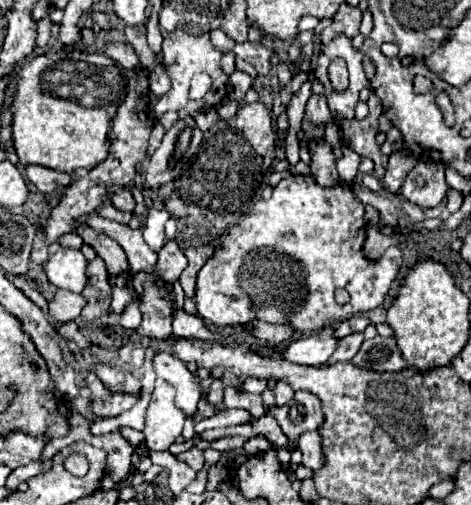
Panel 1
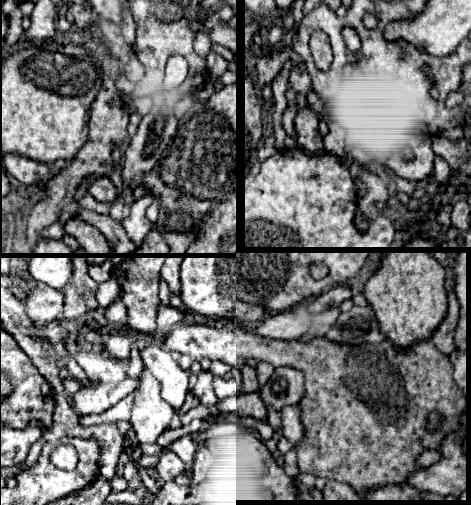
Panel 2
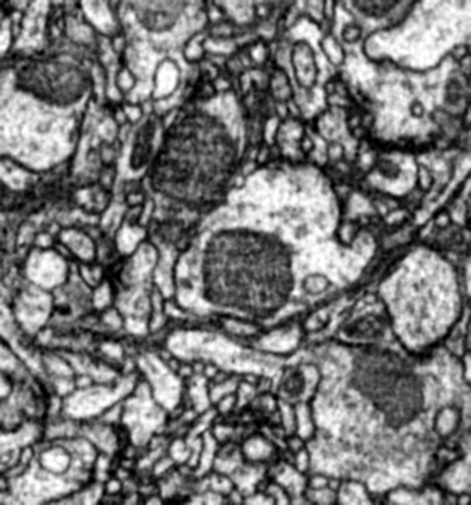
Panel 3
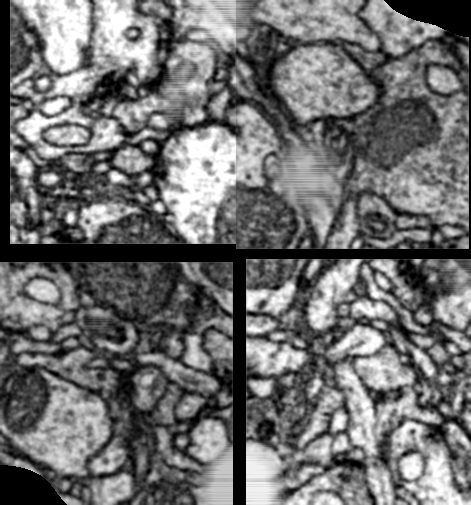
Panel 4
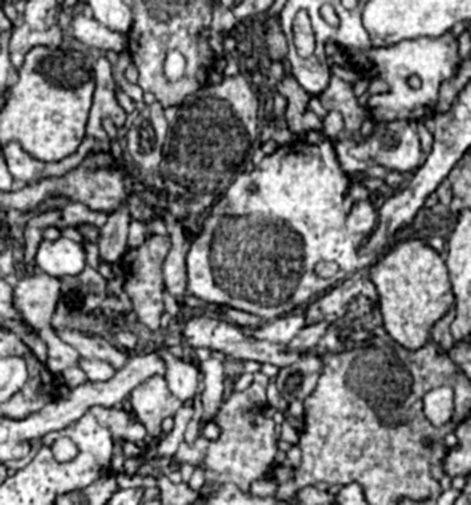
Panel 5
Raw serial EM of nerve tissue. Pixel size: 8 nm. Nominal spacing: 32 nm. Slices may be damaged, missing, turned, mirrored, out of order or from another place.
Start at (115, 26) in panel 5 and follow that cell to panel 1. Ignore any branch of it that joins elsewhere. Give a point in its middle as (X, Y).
(129, 0)

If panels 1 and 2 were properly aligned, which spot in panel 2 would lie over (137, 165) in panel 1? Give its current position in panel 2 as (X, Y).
(116, 153)

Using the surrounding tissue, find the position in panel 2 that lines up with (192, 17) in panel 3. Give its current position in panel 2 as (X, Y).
(202, 10)

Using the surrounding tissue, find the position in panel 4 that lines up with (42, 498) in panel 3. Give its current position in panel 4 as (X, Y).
(448, 483)

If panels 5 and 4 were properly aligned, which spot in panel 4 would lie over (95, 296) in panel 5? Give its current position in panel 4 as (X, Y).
(266, 408)

